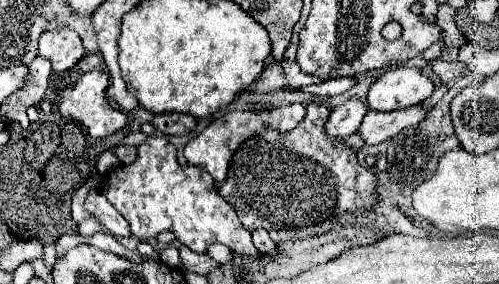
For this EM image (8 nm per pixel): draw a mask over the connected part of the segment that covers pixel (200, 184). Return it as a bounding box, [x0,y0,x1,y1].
[101,137,259,255]

